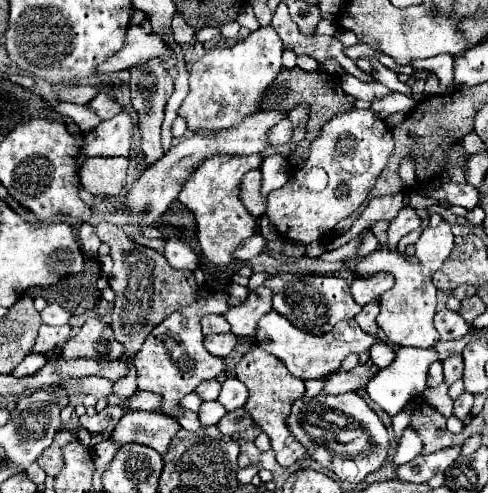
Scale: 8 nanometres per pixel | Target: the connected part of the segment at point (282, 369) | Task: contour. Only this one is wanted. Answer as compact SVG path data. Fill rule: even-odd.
M252 348L248 350L242 360L236 364L236 378L248 388L250 396L248 402L244 404L246 412L252 416L254 424L262 428L262 432L268 434L272 450L276 452L276 460L280 466L288 468L290 464L294 464L296 460L304 460L308 458L306 450L302 448L302 444L288 432L284 420L290 412L290 404L298 398L304 396L304 382L290 376L290 372L286 372L286 366L282 362L276 360L276 356L270 356L268 352L264 352L264 348Z

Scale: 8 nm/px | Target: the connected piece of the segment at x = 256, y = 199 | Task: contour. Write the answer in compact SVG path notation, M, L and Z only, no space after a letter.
M250 170L244 174L242 182L240 182L240 200L244 204L244 208L260 218L264 214L264 200L260 196L260 184L262 184L262 174L260 170Z

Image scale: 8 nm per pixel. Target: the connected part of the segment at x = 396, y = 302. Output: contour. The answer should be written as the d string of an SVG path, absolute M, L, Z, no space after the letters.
M442 220L436 228L426 226L422 230L422 238L416 244L416 262L408 262L400 252L392 250L376 250L364 258L360 258L354 270L356 278L368 278L380 272L390 272L394 276L394 288L385 292L380 298L380 313L376 322L380 330L388 336L390 342L398 346L418 346L430 348L434 342L440 340L432 318L436 308L436 288L432 284L432 274L442 266L442 262L450 256L454 248L454 234L452 224Z

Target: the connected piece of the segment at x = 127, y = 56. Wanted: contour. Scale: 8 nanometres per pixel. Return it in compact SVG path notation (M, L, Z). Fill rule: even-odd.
M130 26L126 32L124 46L114 56L104 60L96 72L106 74L116 70L128 70L136 62L156 58L162 52L164 52L164 44L158 36L154 36L152 32L146 32L142 26Z

